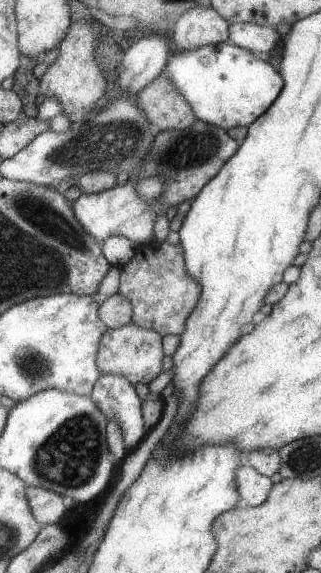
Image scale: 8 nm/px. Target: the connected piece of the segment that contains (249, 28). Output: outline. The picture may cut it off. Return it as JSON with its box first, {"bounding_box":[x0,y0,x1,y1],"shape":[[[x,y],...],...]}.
{"bounding_box":[225,22,279,56],"shape":[[[229,22],[228,36],[225,43],[245,48],[248,52],[257,52],[258,55],[267,56],[279,38],[273,27],[245,22]]]}

